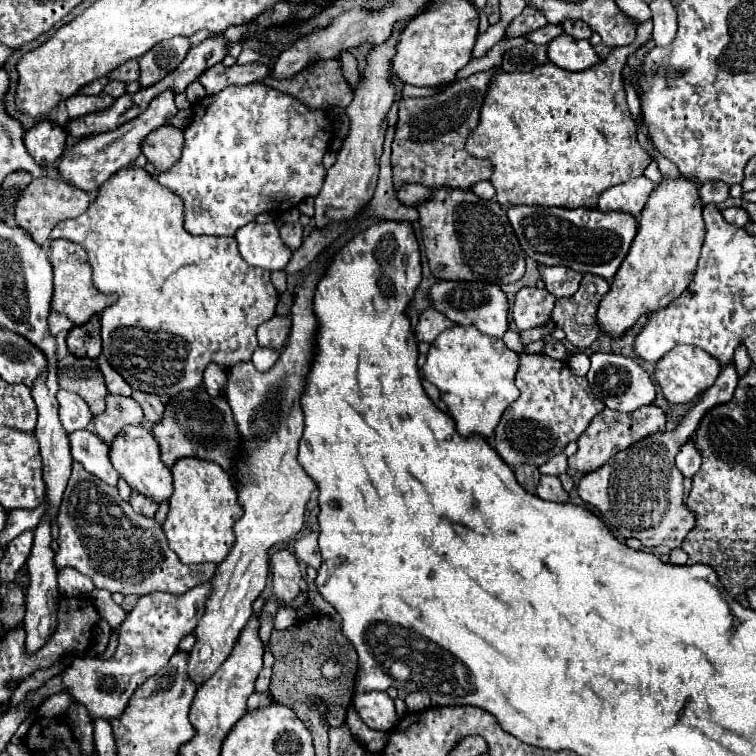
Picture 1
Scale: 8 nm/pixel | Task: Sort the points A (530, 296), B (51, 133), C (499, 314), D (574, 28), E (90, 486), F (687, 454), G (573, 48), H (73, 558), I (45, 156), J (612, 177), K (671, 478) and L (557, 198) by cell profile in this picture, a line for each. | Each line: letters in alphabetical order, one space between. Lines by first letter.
A
B I
C
D
E H
F
G
J L
K

